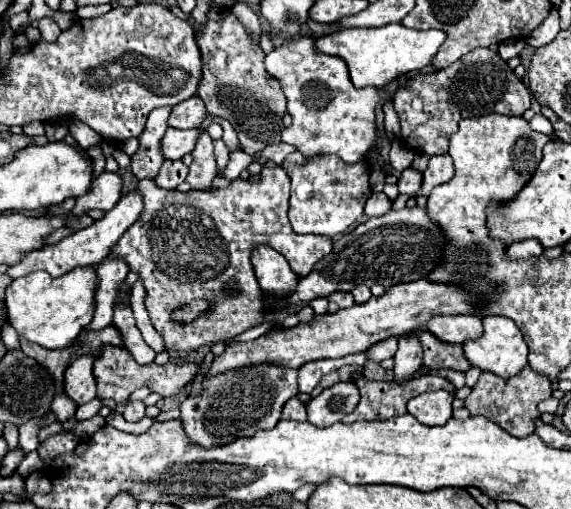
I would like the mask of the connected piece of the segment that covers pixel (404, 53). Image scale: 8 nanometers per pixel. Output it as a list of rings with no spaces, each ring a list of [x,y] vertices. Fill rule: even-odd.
[[[390,23],[380,29],[344,29],[334,35],[316,39],[316,49],[328,55],[338,55],[346,61],[354,87],[382,87],[402,73],[418,71],[432,63],[446,33],[438,29],[418,31],[408,29],[402,23]]]

